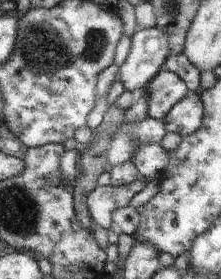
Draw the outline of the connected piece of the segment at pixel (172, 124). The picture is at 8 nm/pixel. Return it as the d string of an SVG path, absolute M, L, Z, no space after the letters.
M190 91L182 102L178 102L162 121L166 132L190 136L202 128L205 115L204 104L198 92Z

